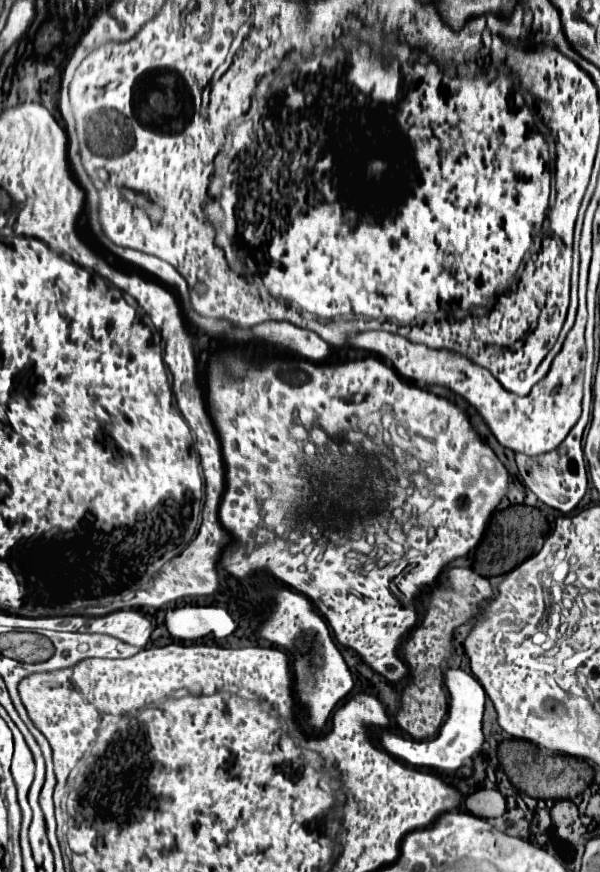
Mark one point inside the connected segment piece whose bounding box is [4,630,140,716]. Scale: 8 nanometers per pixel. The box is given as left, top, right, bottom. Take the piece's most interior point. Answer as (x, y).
(71, 648)

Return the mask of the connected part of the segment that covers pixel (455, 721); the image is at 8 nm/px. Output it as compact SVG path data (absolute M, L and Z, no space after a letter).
M448 668L444 674L444 684L450 694L450 704L448 704L448 720L441 726L438 736L432 740L414 742L390 730L380 730L380 744L388 754L416 768L458 770L466 760L474 758L482 750L482 744L484 744L482 714L484 714L484 698L486 698L482 684L472 674L460 668Z

